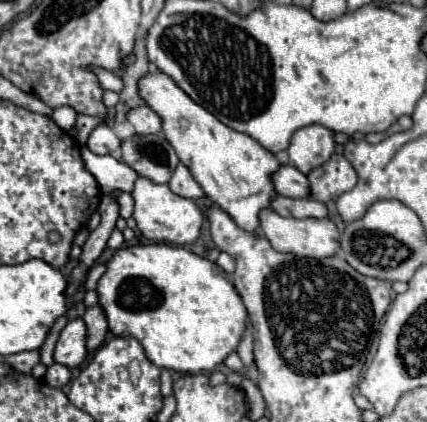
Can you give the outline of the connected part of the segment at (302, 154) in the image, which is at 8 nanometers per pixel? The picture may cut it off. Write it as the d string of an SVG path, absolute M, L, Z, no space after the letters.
M310 125L294 133L292 145L288 147L290 163L308 175L312 169L326 163L334 153L336 141L334 131L324 125Z

